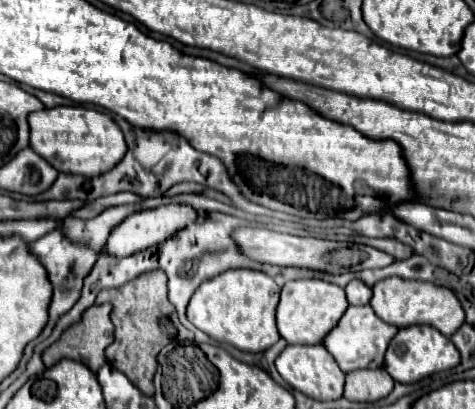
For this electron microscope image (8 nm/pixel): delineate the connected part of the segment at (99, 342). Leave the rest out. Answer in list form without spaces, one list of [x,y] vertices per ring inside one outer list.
[[[105,302],[105,304],[93,304],[91,308],[87,308],[81,316],[81,320],[73,326],[69,326],[61,338],[51,344],[45,352],[43,352],[43,362],[45,366],[53,366],[55,362],[63,360],[63,358],[71,358],[71,360],[79,360],[79,362],[85,362],[91,372],[97,372],[103,364],[105,364],[105,348],[113,342],[113,324],[111,324],[111,304]]]

